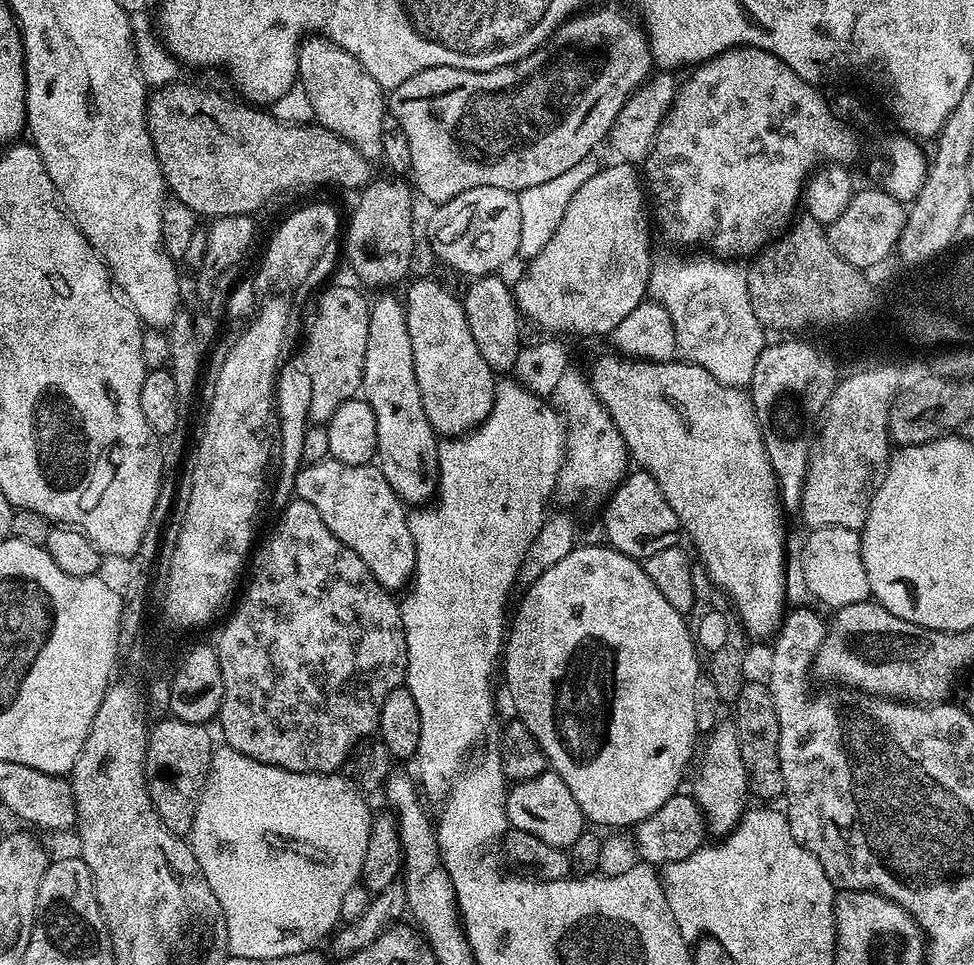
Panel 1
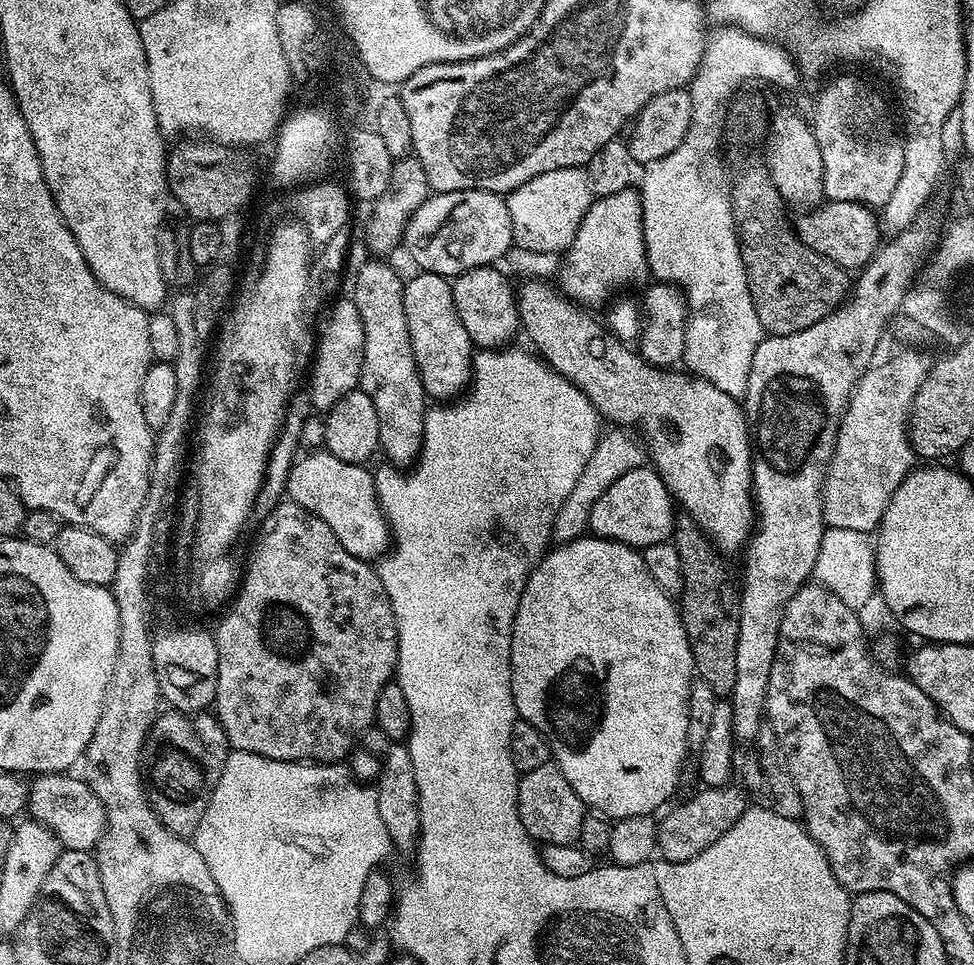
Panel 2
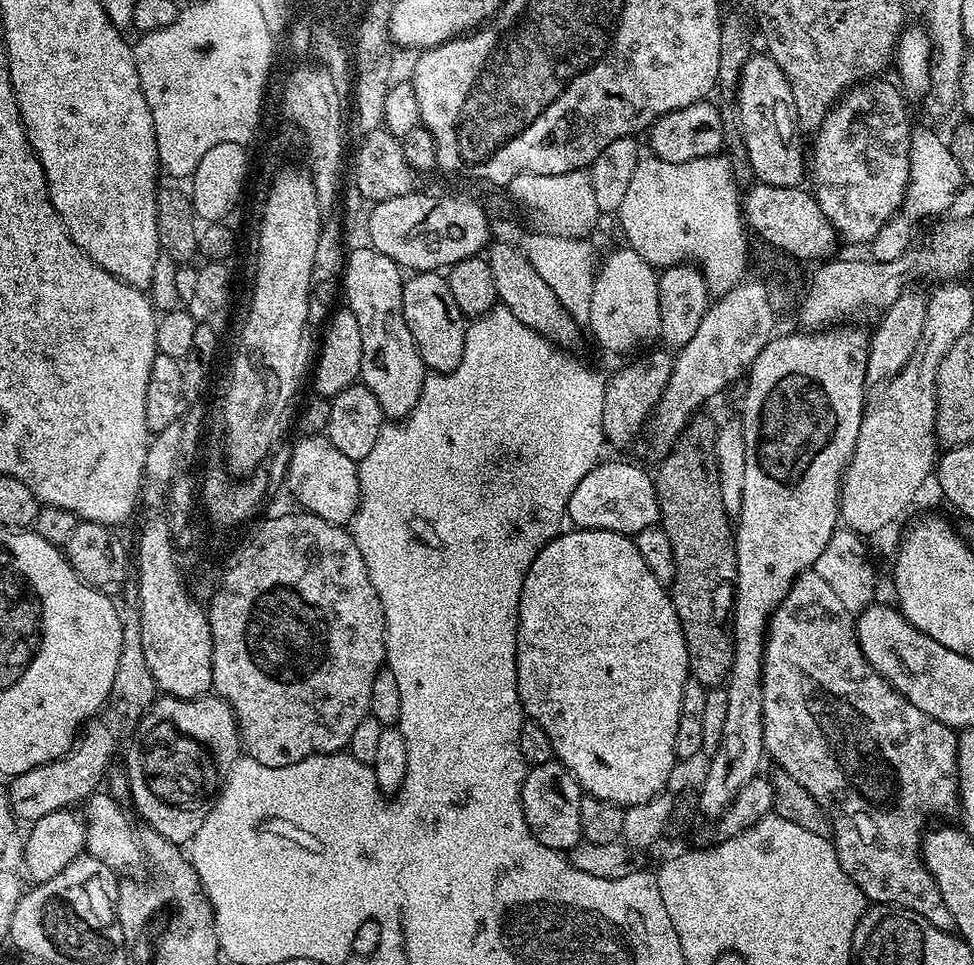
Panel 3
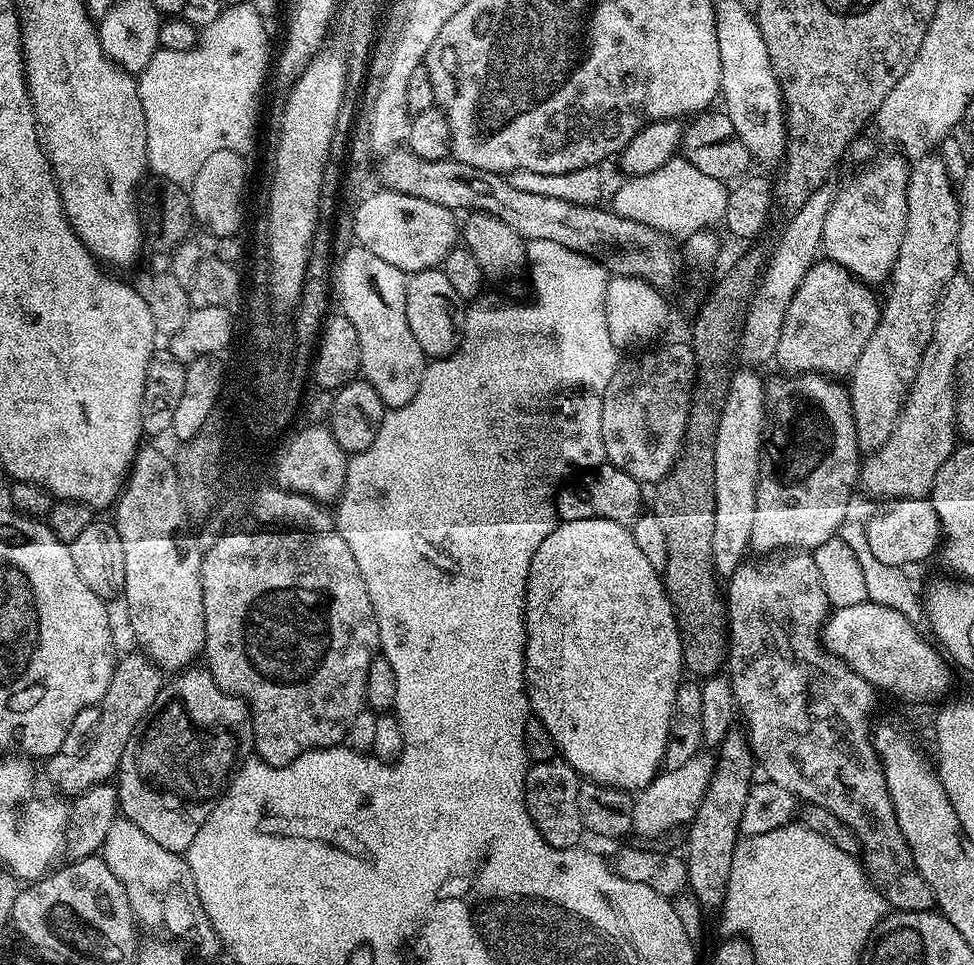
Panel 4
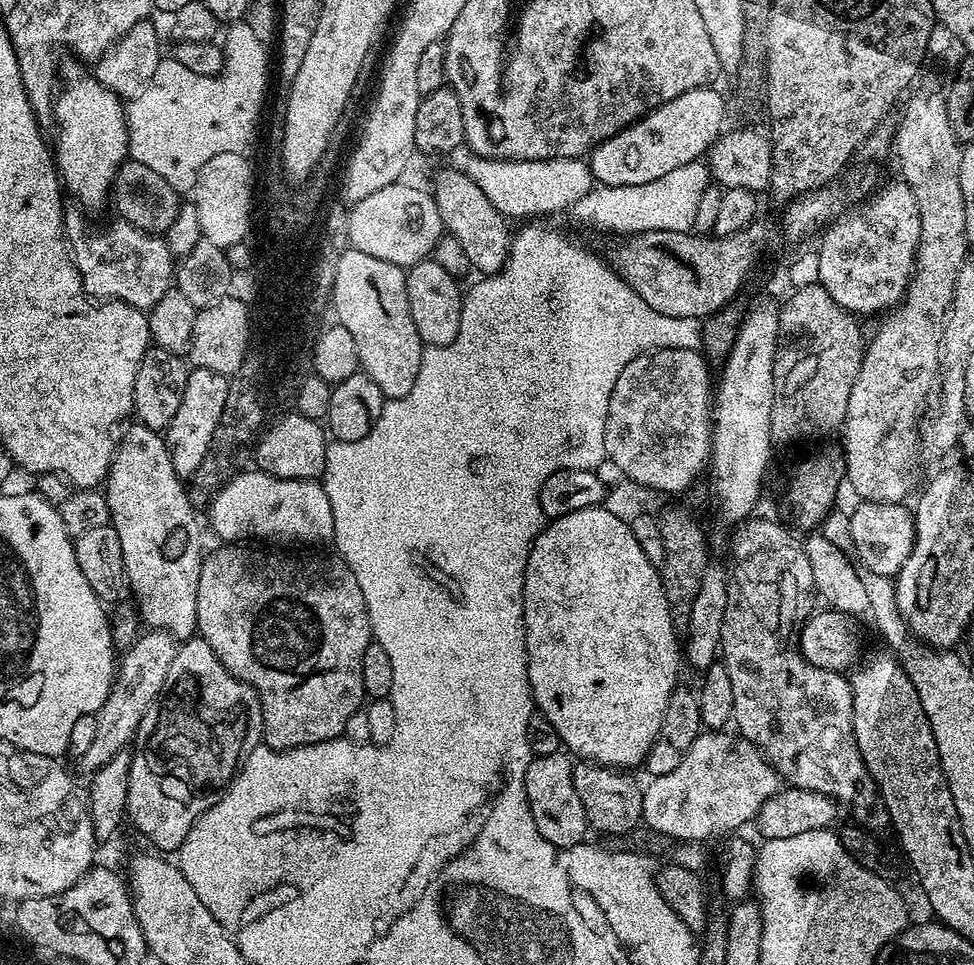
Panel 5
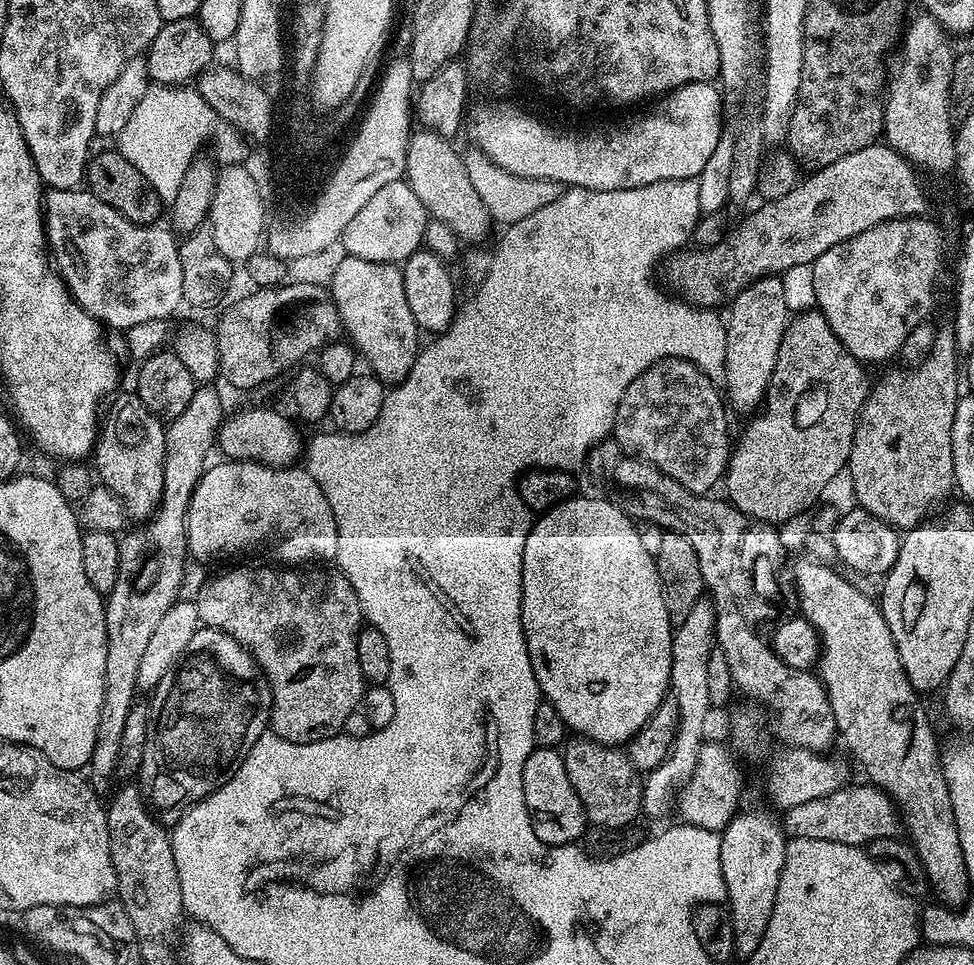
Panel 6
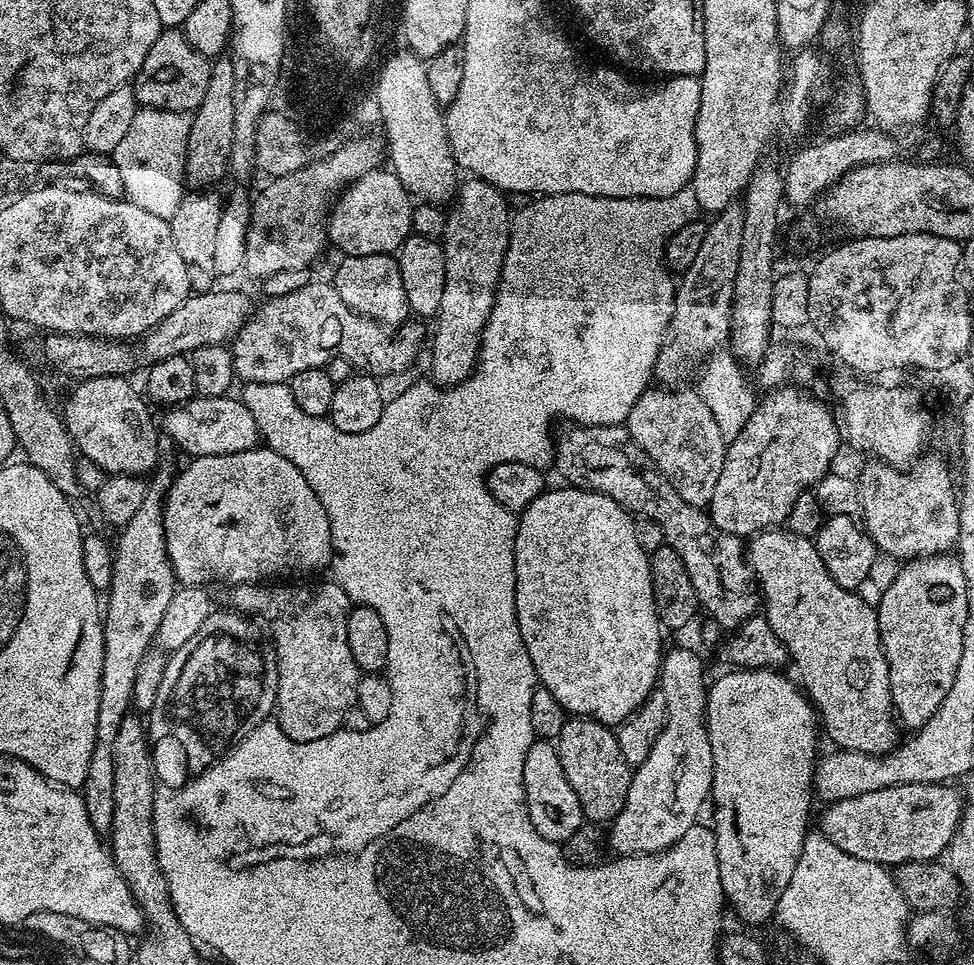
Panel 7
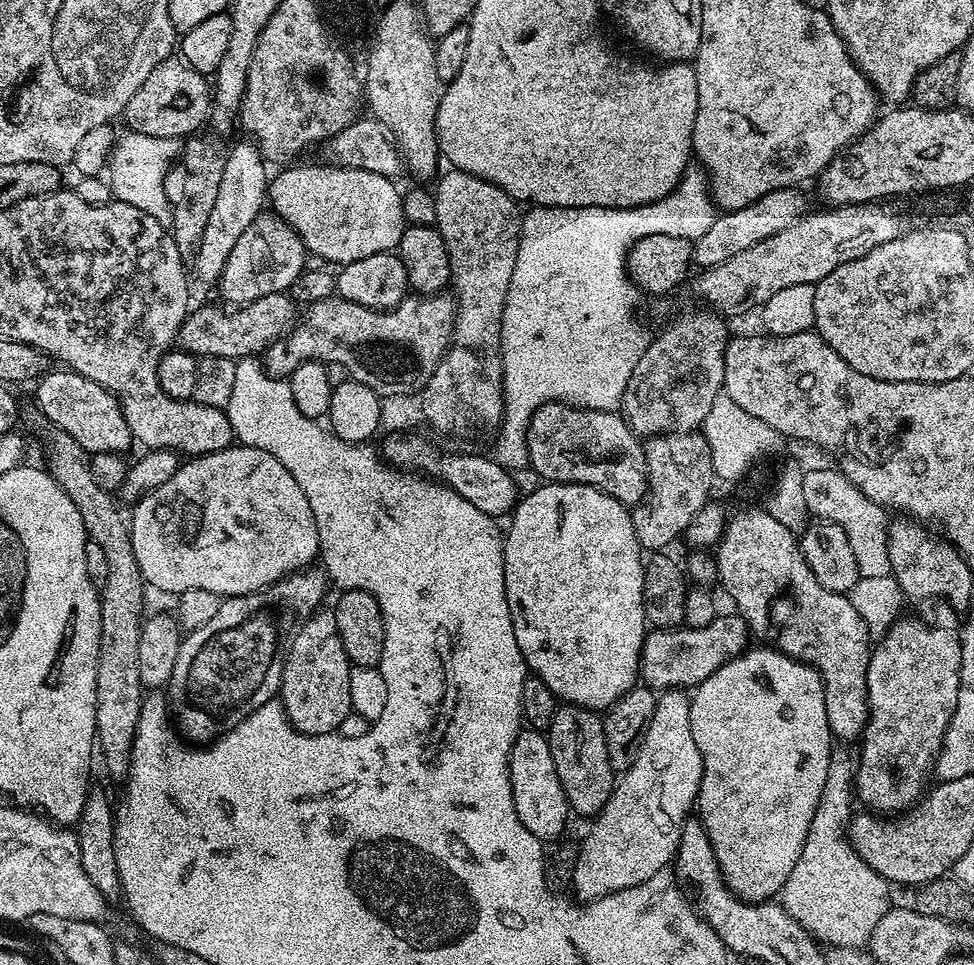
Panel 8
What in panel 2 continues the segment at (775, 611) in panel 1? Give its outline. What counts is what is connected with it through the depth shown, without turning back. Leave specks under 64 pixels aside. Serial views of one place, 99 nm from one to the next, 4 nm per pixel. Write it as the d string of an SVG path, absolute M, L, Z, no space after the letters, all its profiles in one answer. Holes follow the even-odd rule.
M544 278L525 280L528 281L519 285L515 295L519 327L528 335L533 344L531 347L549 368L578 386L605 421L613 420L611 423L616 426L635 426L673 501L684 507L683 511L714 541L721 553L729 554L739 548L741 551L747 545L758 517L752 491L752 442L748 418L738 400L700 376L684 370L657 368L648 363L627 343L617 339L600 320L596 321L587 307L569 300L555 283Z

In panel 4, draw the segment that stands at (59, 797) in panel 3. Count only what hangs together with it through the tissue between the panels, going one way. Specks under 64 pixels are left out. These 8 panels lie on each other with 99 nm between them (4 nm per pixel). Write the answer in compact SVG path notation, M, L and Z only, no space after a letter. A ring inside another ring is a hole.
M135 651L117 659L110 686L98 705L100 717L96 720L96 733L93 734L88 749L81 756L57 754L47 757L48 780L54 787L61 788L56 790L65 797L78 797L83 792L89 792L95 784L103 784L115 777L120 770L122 754L126 754L126 742L130 742L134 730L140 725L150 706L154 706L154 698L158 698L166 683L160 667L149 656L145 656L143 651Z

